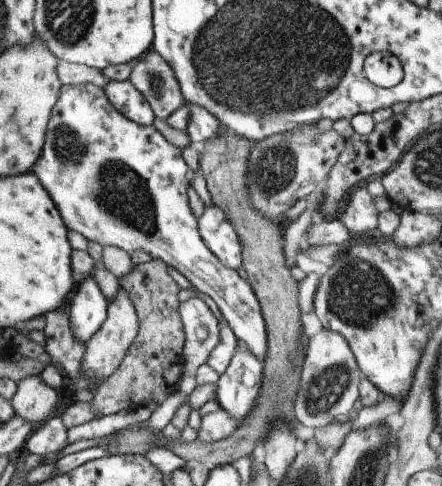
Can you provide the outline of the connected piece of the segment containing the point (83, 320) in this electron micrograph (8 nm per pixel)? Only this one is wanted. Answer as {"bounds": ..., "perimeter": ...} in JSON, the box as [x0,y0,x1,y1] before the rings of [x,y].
{"bounds":[68,274,107,343],"perimeter":[[[92,274],[75,285],[73,290],[75,293],[69,302],[68,325],[78,341],[87,343],[104,321],[107,301]]]}

